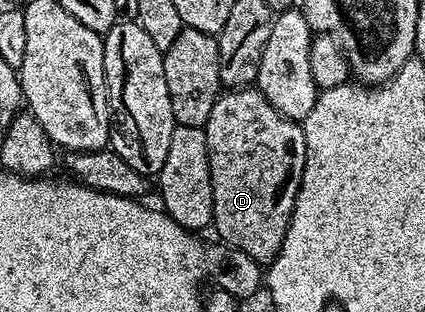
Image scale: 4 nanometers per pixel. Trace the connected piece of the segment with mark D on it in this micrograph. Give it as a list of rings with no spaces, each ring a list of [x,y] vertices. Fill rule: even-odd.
[[[247,86],[226,90],[219,95],[216,106],[212,106],[212,114],[208,114],[204,131],[212,178],[213,231],[218,231],[219,241],[248,254],[248,258],[258,264],[269,265],[280,254],[280,246],[284,242],[284,234],[288,230],[304,174],[306,135],[301,123],[280,114],[257,87]]]

